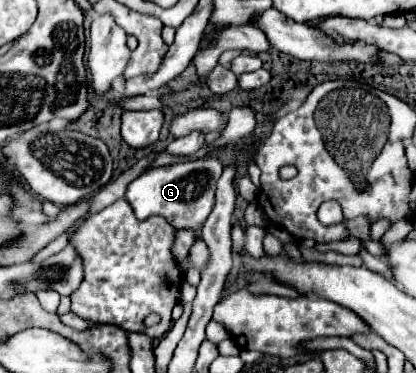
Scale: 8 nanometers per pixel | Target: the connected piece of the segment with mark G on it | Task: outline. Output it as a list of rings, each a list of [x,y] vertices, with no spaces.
[[[215,157],[157,167],[139,175],[135,181],[131,181],[131,185],[127,187],[125,199],[129,201],[137,219],[145,221],[153,215],[161,215],[177,229],[191,229],[199,237],[201,225],[213,209],[215,185],[217,185],[217,179],[221,177],[221,171],[223,167]]]

